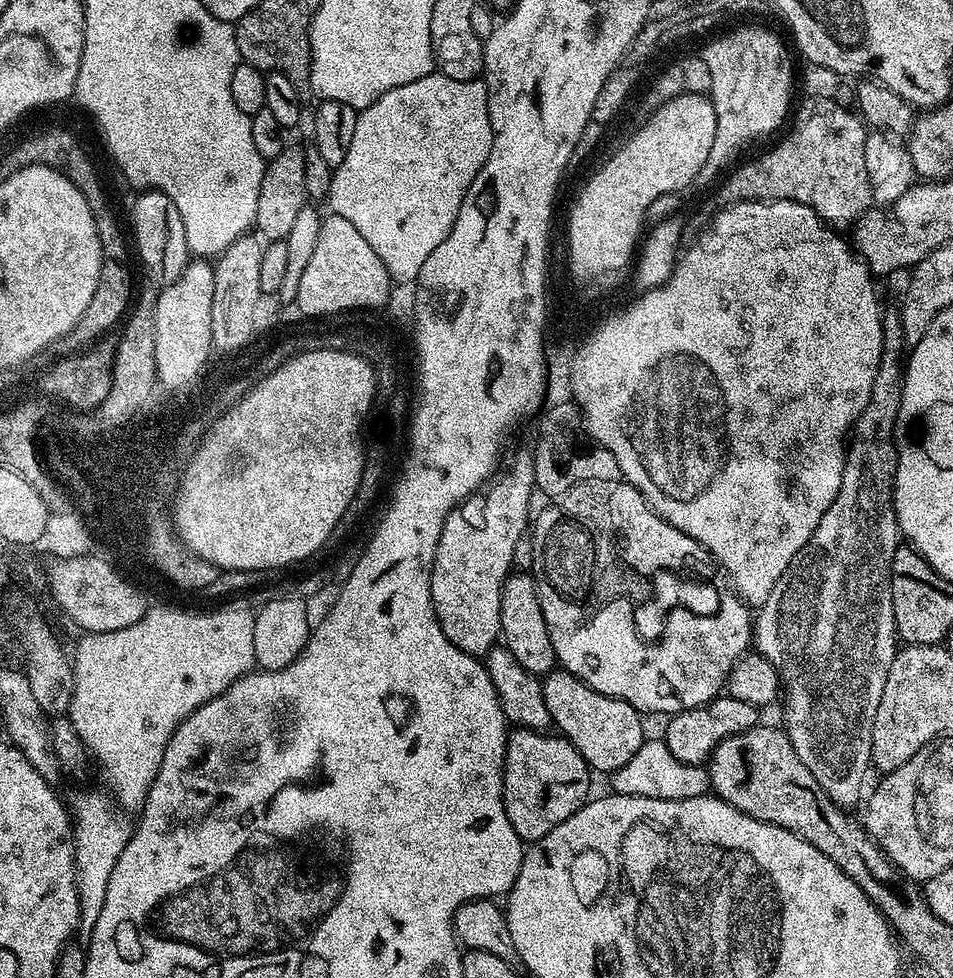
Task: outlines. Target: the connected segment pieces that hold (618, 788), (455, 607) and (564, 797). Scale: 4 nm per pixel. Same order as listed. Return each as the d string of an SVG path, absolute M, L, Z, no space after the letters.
M662 738L645 739L644 745L617 772L611 773L611 791L617 796L641 796L642 798L658 798L659 800L685 800L698 798L709 791L708 769L699 764L680 762L674 754L670 754L670 746Z
M516 452L512 456L512 461L508 464L508 469L504 473L501 471L483 490L471 495L468 499L453 508L452 513L444 520L444 529L440 533L440 541L436 547L436 557L432 563L432 601L436 607L436 617L442 626L442 630L446 634L446 638L450 638L450 642L454 642L454 646L458 646L462 651L469 652L471 656L480 658L487 654L491 648L501 639L500 634L500 615L502 614L502 586L504 581L508 579L513 571L512 559L514 558L514 546L518 540L526 535L527 526L530 524L530 516L528 520L528 503L532 500L532 492L536 488L536 479L534 478L534 466L532 465L532 452Z
M513 727L504 748L504 809L510 826L525 842L541 840L588 803L593 773L578 750L548 730Z

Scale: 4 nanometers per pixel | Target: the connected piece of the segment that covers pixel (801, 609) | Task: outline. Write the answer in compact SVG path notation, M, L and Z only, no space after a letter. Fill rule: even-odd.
M884 348L870 402L866 402L866 410L856 419L846 448L838 498L834 498L830 510L822 514L822 522L818 522L806 546L792 559L786 574L778 578L778 586L770 590L770 598L759 605L754 620L755 651L765 656L780 674L782 704L784 700L782 727L794 746L794 754L802 758L806 770L814 774L814 782L818 782L842 810L852 810L860 800L864 775L872 764L874 714L878 714L878 702L882 702L882 690L898 651L892 559L902 540L900 523L896 521L894 489L896 419L903 383L902 352Z

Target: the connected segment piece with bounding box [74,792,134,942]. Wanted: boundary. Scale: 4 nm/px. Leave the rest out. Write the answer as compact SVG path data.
M80 792L76 796L76 812L74 808L74 858L76 859L76 885L78 886L78 902L80 903L81 941L92 937L94 922L98 922L98 914L102 914L102 902L106 902L106 886L110 886L110 874L114 874L114 866L126 850L126 842L132 837L133 821L119 816L112 809L112 804L104 796L96 792Z

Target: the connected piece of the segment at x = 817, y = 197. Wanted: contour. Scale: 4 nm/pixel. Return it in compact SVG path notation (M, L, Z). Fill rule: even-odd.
M804 98L801 101L800 109L798 109L798 104L791 117L790 127L779 137L781 140L769 152L764 152L761 156L746 161L745 164L737 163L727 173L728 181L724 185L721 183L715 189L717 192L713 196L706 197L697 206L696 213L692 217L687 217L681 232L681 249L694 246L694 242L701 232L707 228L713 216L716 216L721 210L729 208L731 204L741 204L747 200L793 200L810 206L820 215L821 220L832 226L851 225L863 212L867 212L873 207L870 178L866 174L866 138L869 129L866 127L865 121L855 111L848 111L838 106L835 100Z

